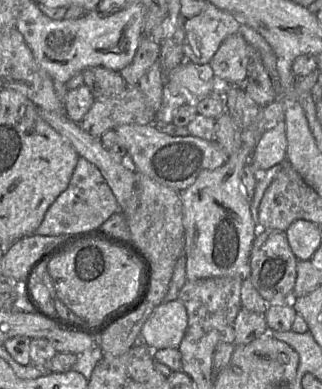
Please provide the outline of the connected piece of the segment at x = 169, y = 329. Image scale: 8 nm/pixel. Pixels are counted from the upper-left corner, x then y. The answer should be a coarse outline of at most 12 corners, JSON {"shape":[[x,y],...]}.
{"shape":[[180,301],[162,302],[143,324],[151,350],[178,348],[187,323]]}

